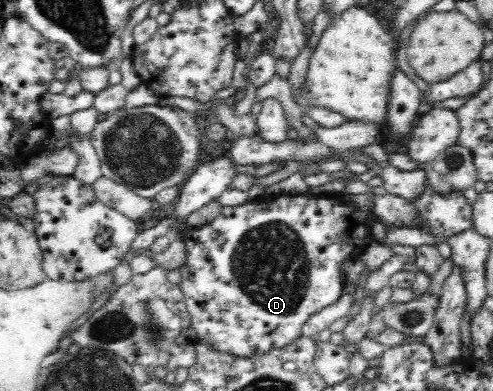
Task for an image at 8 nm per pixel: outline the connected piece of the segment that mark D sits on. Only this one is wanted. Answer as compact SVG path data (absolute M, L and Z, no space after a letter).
M308 194L298 196L268 197L264 195L259 199L248 200L246 203L233 207L223 206L219 216L216 216L210 224L204 224L200 228L186 230L182 239L184 241L188 260L184 266L179 268L181 281L179 287L185 296L185 303L190 313L191 328L197 333L198 339L213 341L216 348L222 352L232 352L236 356L252 356L258 353L268 352L274 348L284 348L286 344L301 336L302 324L308 320L309 316L320 312L330 304L334 304L344 291L346 280L343 277L342 265L350 256L364 250L368 242L374 238L370 236L370 224L378 222L378 218L370 216L368 211L358 209L358 206L330 206L330 202L324 202L320 198L308 198Z

